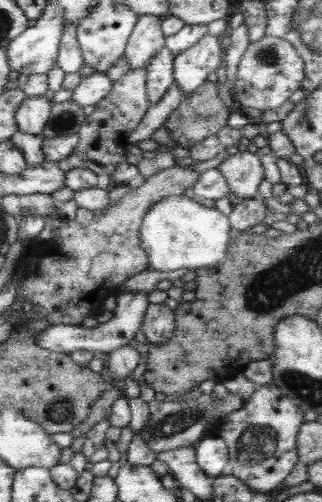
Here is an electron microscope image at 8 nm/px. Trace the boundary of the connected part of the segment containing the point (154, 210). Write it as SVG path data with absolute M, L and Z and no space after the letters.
M171 195L162 198L143 217L142 248L148 253L150 268L168 272L177 269L214 269L230 254L230 220L218 209L204 207L195 197Z

